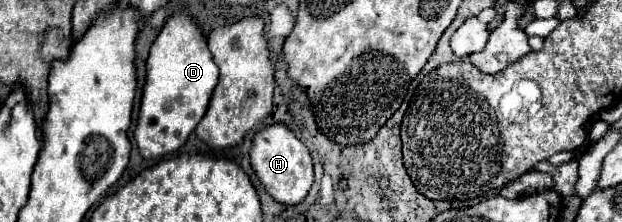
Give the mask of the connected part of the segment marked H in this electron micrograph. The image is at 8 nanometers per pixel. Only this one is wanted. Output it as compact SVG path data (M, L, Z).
M286 123L266 125L254 135L252 149L250 149L250 161L260 183L266 187L266 191L284 205L300 203L308 195L314 183L312 155L308 147L288 129Z

